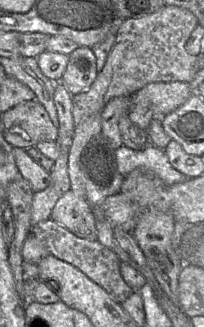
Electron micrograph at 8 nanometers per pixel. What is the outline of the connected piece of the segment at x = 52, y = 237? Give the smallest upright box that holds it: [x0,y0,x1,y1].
[31,217,134,304]

